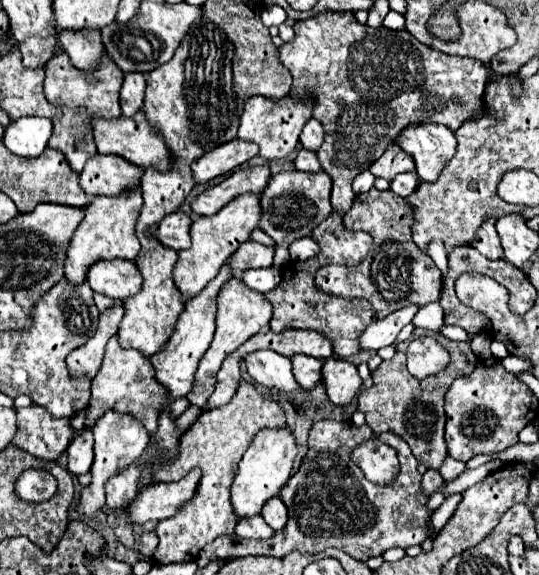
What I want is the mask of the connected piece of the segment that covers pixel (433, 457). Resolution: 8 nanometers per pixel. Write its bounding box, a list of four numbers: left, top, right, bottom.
[358,329,478,469]

